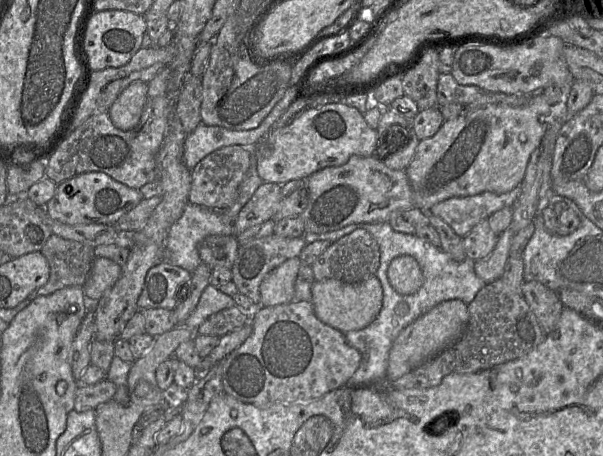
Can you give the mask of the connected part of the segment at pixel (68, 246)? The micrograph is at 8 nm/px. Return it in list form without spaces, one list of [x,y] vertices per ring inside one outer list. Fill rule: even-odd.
[[[56,234],[49,237],[40,252],[49,264],[49,279],[45,285],[28,295],[25,308],[40,296],[50,295],[65,287],[83,287],[96,258],[92,246]]]

